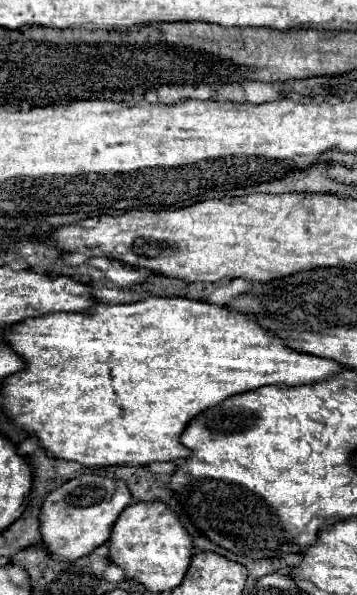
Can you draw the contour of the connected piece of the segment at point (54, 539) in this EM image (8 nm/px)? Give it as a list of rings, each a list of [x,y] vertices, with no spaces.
[[[95,474],[77,476],[45,496],[39,514],[41,542],[47,546],[53,560],[71,562],[83,558],[107,540],[115,520],[131,502],[133,498],[123,480],[111,480]]]

